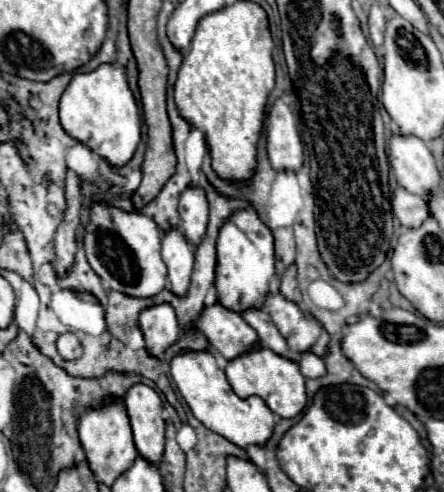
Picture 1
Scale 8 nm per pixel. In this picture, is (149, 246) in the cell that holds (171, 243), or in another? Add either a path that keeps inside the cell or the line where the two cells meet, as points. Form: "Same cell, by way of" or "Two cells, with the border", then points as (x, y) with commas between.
Two cells, with the border (162, 232), (160, 252), (161, 257), (163, 258), (163, 261), (165, 262), (165, 265), (168, 269), (167, 287)

